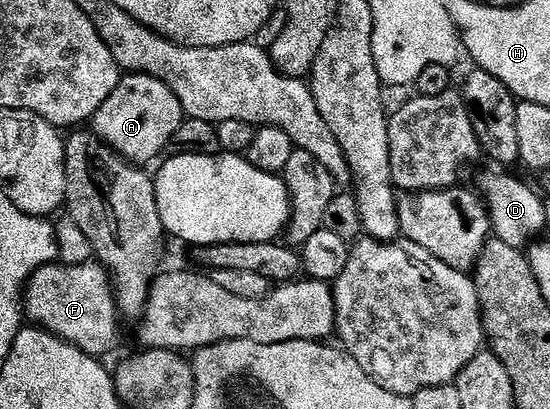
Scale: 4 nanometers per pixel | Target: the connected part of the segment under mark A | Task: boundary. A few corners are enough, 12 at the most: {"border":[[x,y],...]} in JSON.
{"border":[[122,76],[93,116],[100,141],[138,167],[186,119],[171,87]]}

